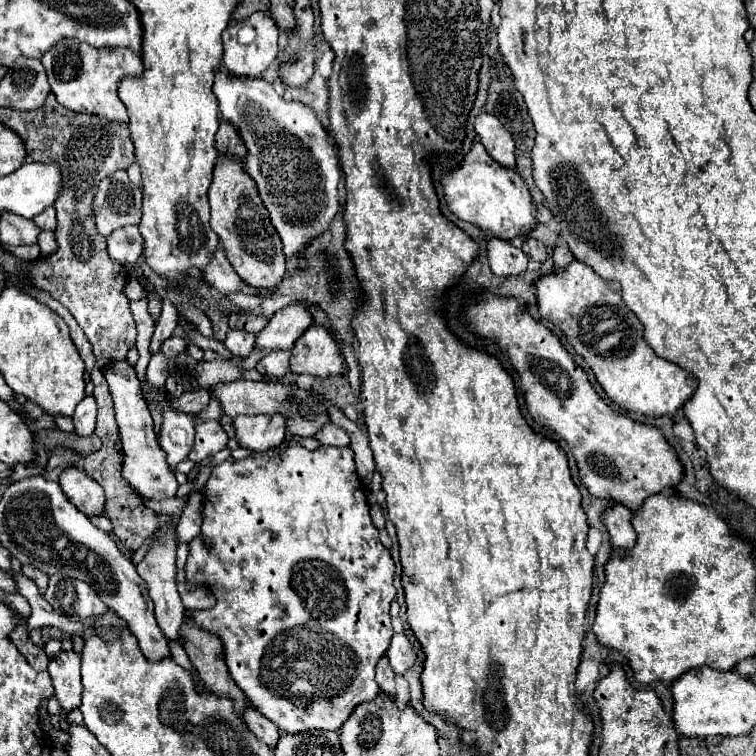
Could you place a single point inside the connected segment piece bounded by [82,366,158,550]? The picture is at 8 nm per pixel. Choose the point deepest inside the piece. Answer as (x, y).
(133, 521)

